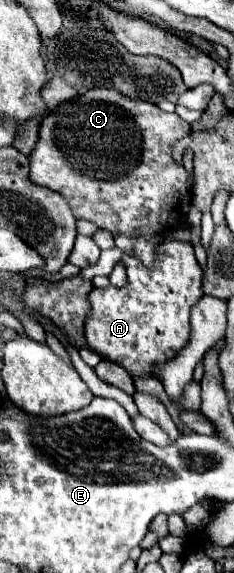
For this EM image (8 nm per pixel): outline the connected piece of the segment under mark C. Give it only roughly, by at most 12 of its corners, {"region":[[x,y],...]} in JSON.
{"region":[[96,88],[40,124],[30,178],[156,266],[188,226],[190,124]]}

